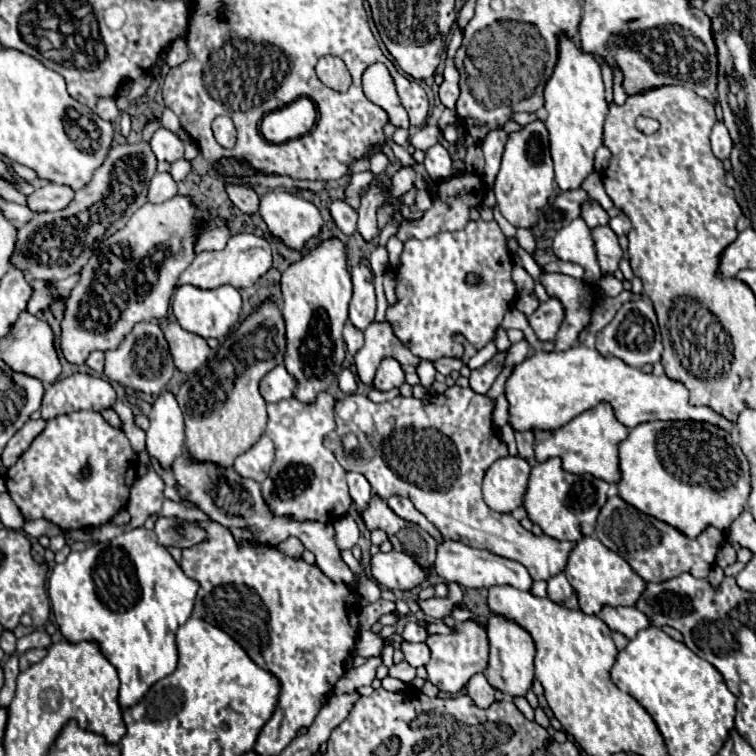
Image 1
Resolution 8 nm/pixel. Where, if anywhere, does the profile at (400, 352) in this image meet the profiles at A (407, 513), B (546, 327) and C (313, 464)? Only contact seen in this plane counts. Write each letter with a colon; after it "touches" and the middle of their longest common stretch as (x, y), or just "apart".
A: apart
B: apart
C: apart

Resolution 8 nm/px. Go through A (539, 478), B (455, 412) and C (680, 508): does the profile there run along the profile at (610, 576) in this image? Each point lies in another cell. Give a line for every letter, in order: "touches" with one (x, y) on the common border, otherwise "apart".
A: touches (584, 536)
B: touches (568, 556)
C: apart

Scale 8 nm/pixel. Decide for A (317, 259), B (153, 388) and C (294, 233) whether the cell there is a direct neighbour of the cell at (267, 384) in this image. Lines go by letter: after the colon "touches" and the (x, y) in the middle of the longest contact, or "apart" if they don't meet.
A: touches (293, 378)
B: apart
C: apart

